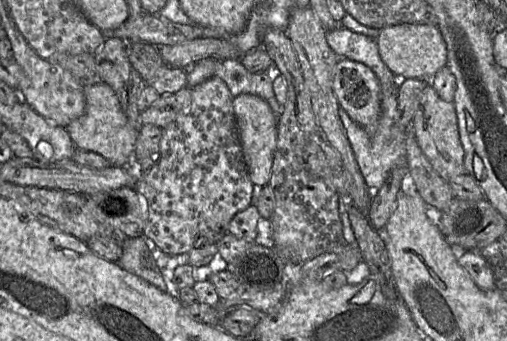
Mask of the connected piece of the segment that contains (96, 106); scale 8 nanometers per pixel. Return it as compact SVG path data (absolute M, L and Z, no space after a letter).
M105 83L84 87L84 113L73 120L66 130L76 148L100 154L110 165L125 167L134 160L138 129L132 126L122 110L118 94Z

